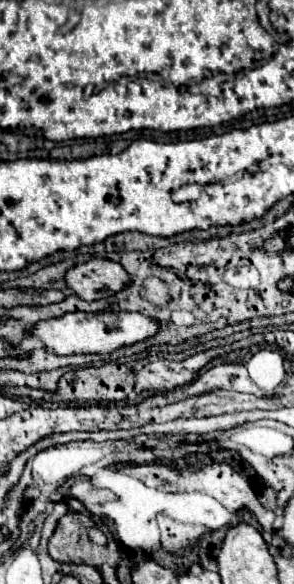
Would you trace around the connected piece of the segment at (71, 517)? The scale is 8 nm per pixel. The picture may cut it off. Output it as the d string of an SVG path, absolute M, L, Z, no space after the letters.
M69 511L63 515L55 527L55 533L49 539L49 555L65 563L89 563L101 567L109 563L117 567L119 547L113 537L105 545L97 545L87 535L89 517L79 511Z

